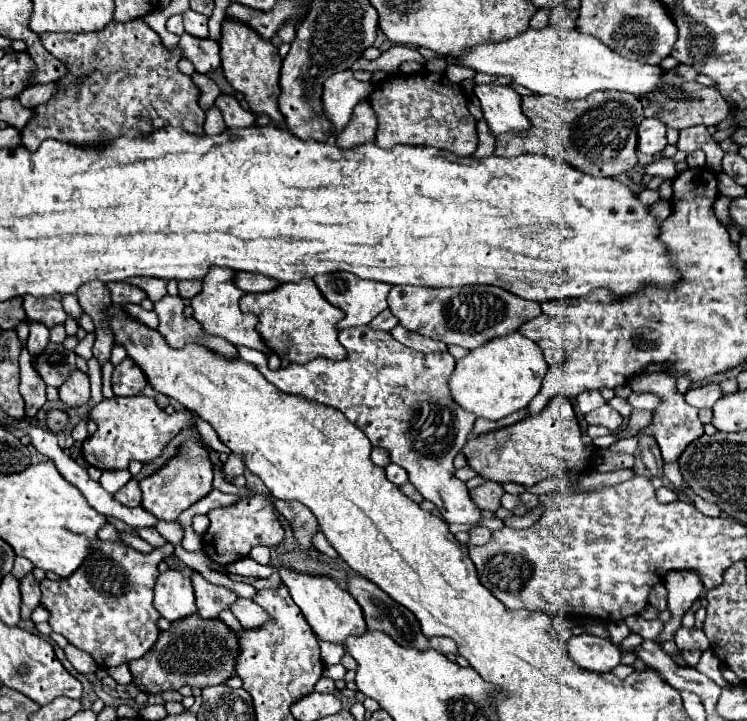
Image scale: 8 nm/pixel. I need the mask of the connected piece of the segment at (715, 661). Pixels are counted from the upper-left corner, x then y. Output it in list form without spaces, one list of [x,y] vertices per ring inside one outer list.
[[[711,648],[704,651],[700,657],[698,664],[695,668],[711,678],[721,688],[726,688],[730,684],[722,677],[720,672],[721,661],[715,656]]]

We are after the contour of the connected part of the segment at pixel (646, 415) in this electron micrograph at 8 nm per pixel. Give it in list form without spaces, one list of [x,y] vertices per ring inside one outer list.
[[[635,410],[635,412],[631,414],[631,418],[629,418],[627,428],[621,430],[621,432],[617,434],[617,440],[621,440],[621,438],[629,438],[629,436],[635,436],[635,434],[637,434],[639,430],[643,430],[649,422],[651,422],[651,412],[647,412],[647,410]]]

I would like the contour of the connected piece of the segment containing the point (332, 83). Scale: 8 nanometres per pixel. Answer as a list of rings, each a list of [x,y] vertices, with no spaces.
[[[351,70],[335,72],[323,82],[325,116],[333,122],[335,132],[343,130],[353,114],[355,104],[373,92],[373,82],[359,82]]]

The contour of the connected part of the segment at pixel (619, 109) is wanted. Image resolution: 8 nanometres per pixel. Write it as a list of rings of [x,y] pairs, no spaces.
[[[601,90],[583,100],[561,100],[531,94],[521,100],[521,110],[531,122],[527,136],[497,138],[497,156],[519,156],[525,152],[565,160],[591,176],[619,176],[637,166],[637,126],[643,120],[641,100],[627,92]]]

